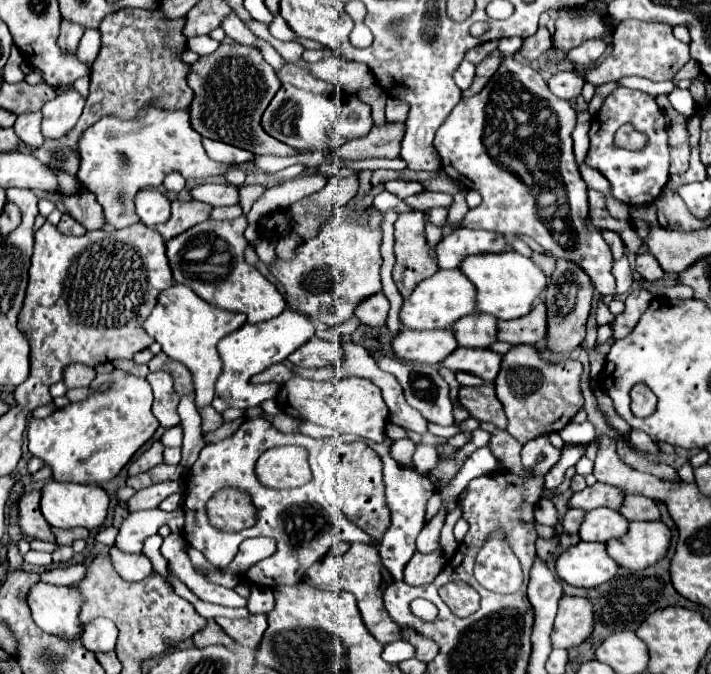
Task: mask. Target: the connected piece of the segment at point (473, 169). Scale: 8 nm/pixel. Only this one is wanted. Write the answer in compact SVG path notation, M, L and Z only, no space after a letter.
M504 38L498 42L498 50L504 60L496 70L496 76L492 76L492 80L476 96L462 98L436 132L434 144L442 158L442 170L452 178L460 178L468 188L478 190L482 196L482 204L470 210L458 226L492 230L498 234L522 232L542 246L544 256L580 264L602 296L614 294L614 276L610 272L614 260L606 240L602 238L602 230L588 220L586 182L580 178L572 152L576 110L570 102L556 98L548 90L546 80L534 68L514 60L514 52L520 44L522 38Z

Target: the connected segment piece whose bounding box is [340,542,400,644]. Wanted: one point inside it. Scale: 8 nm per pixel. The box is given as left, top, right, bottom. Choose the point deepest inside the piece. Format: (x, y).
(364, 576)

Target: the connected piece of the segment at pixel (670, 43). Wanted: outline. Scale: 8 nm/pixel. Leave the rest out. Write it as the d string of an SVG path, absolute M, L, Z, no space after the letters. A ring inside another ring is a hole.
M624 20L618 24L614 32L614 46L604 62L586 68L584 72L572 70L578 76L582 76L586 82L600 86L612 80L618 80L622 76L642 76L652 82L664 82L672 80L674 74L690 60L690 46L676 40L672 34L672 26L662 22L642 22L642 20Z

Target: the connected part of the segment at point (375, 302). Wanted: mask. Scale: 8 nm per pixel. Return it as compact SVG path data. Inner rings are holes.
M378 292L376 296L368 296L368 300L364 300L364 304L356 306L356 316L360 318L362 324L368 326L384 326L386 316L388 316L388 300L382 292Z

